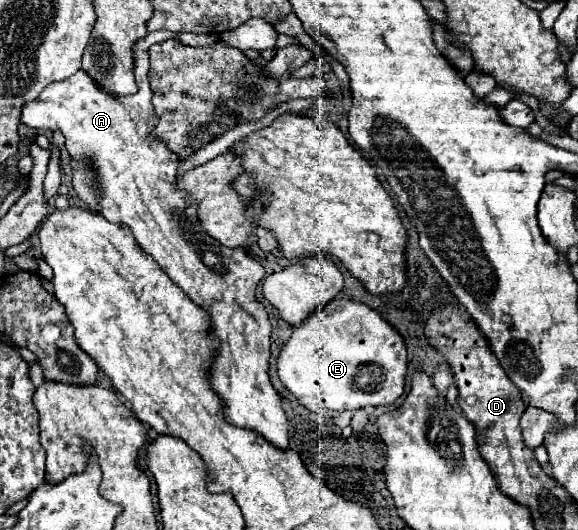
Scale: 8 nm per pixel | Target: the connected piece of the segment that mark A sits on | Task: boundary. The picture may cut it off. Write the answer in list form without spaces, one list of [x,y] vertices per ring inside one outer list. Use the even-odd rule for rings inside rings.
[[[156,30],[134,44],[132,52],[134,52],[134,76],[138,86],[136,94],[114,96],[114,94],[102,92],[100,84],[96,84],[84,70],[80,70],[68,80],[50,84],[40,92],[40,96],[34,102],[28,102],[22,108],[22,122],[36,130],[52,130],[52,132],[58,130],[64,134],[66,150],[70,152],[72,160],[82,166],[88,166],[94,172],[100,214],[110,222],[128,226],[132,230],[132,236],[140,244],[140,248],[158,262],[158,266],[166,272],[166,276],[176,286],[180,286],[192,302],[196,302],[202,310],[210,314],[212,336],[218,340],[216,354],[210,362],[210,388],[218,394],[218,398],[224,404],[224,420],[232,426],[258,432],[278,450],[288,450],[290,422],[282,410],[280,396],[272,388],[272,382],[268,378],[270,320],[264,306],[256,302],[256,286],[266,272],[262,264],[250,258],[242,248],[226,248],[200,228],[198,216],[196,216],[198,208],[194,198],[174,188],[178,164],[172,162],[170,158],[172,154],[166,148],[166,144],[152,136],[152,130],[156,126],[156,116],[152,108],[152,86],[148,80],[148,72],[150,72],[148,50],[152,44],[164,42],[168,38],[170,38],[168,30]],[[216,264],[222,266],[222,274],[216,274],[212,270],[212,266]]]

